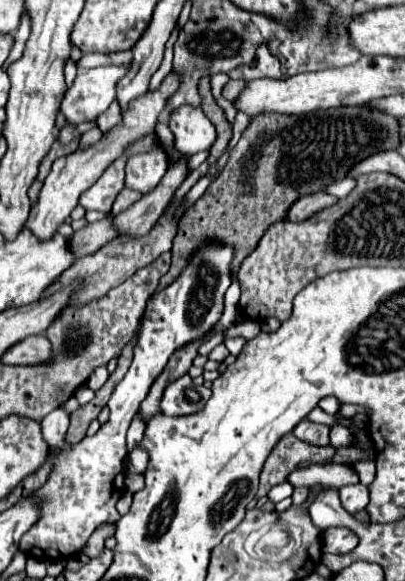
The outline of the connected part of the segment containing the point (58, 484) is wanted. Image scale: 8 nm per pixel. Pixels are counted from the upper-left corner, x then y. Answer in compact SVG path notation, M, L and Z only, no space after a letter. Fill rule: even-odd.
M207 243L189 259L185 271L165 291L149 299L143 317L143 327L139 331L139 341L135 345L133 363L109 399L109 421L93 437L85 437L77 445L69 445L65 436L68 430L66 418L70 415L63 409L51 411L41 421L45 441L49 443L49 447L59 447L61 451L55 459L55 467L47 483L39 491L43 517L21 539L19 549L25 555L43 561L59 557L65 559L81 551L99 525L117 523L121 519L115 509L115 503L125 493L125 433L141 401L147 397L149 387L165 369L171 355L187 343L203 339L211 329L217 327L223 315L223 295L231 285L231 259L231 247Z

